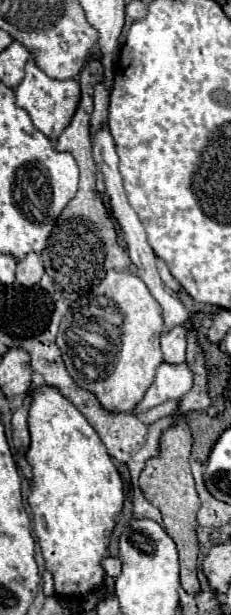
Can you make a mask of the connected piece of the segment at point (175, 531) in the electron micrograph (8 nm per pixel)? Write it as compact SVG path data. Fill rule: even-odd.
M181 416L177 418L177 426L169 428L161 438L161 456L147 462L145 470L141 472L139 486L145 494L145 498L155 504L163 516L163 528L167 534L175 540L179 548L179 564L181 564L181 586L187 594L199 592L199 580L197 580L197 556L199 556L199 542L197 542L197 512L201 506L201 500L195 490L195 480L189 468L189 456L191 456L191 430L185 424Z

